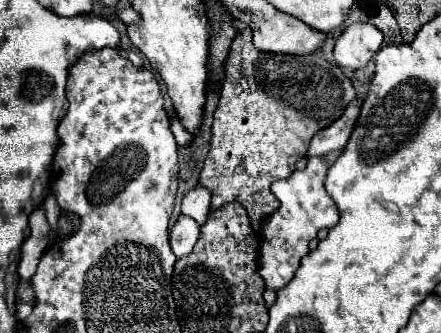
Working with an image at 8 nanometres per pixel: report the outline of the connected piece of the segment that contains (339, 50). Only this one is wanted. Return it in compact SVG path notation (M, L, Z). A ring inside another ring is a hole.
M369 22L349 24L335 42L335 62L341 68L365 68L367 62L379 52L381 42L381 30Z

